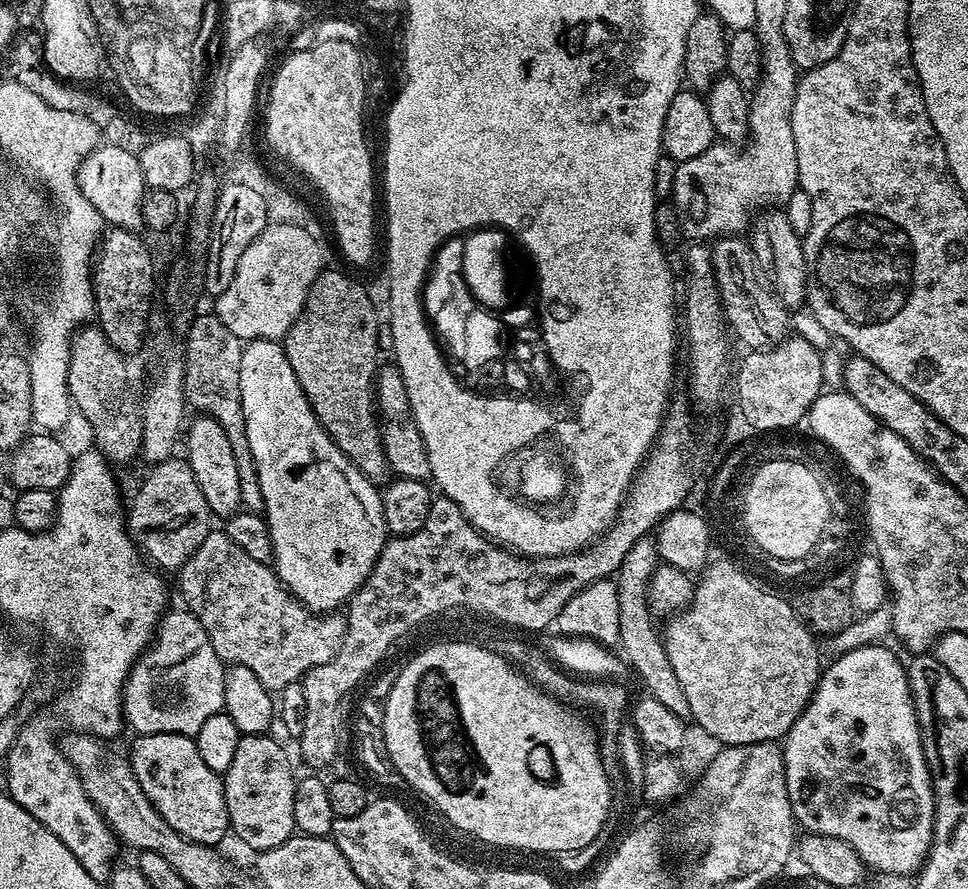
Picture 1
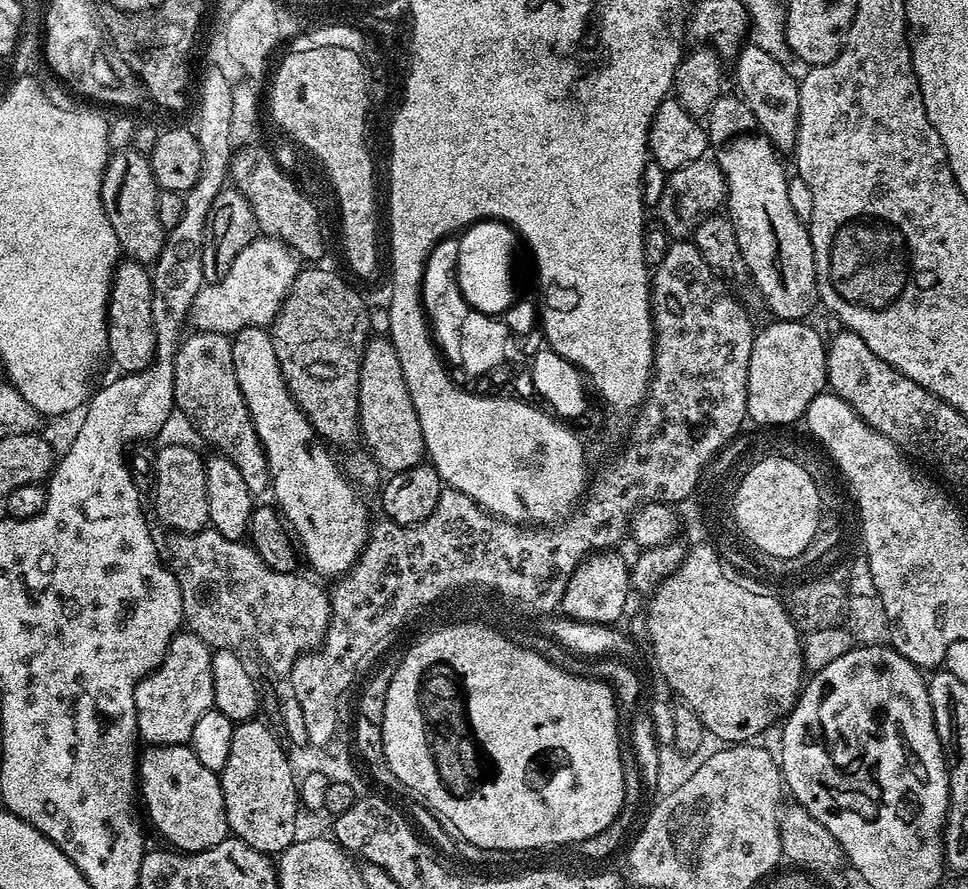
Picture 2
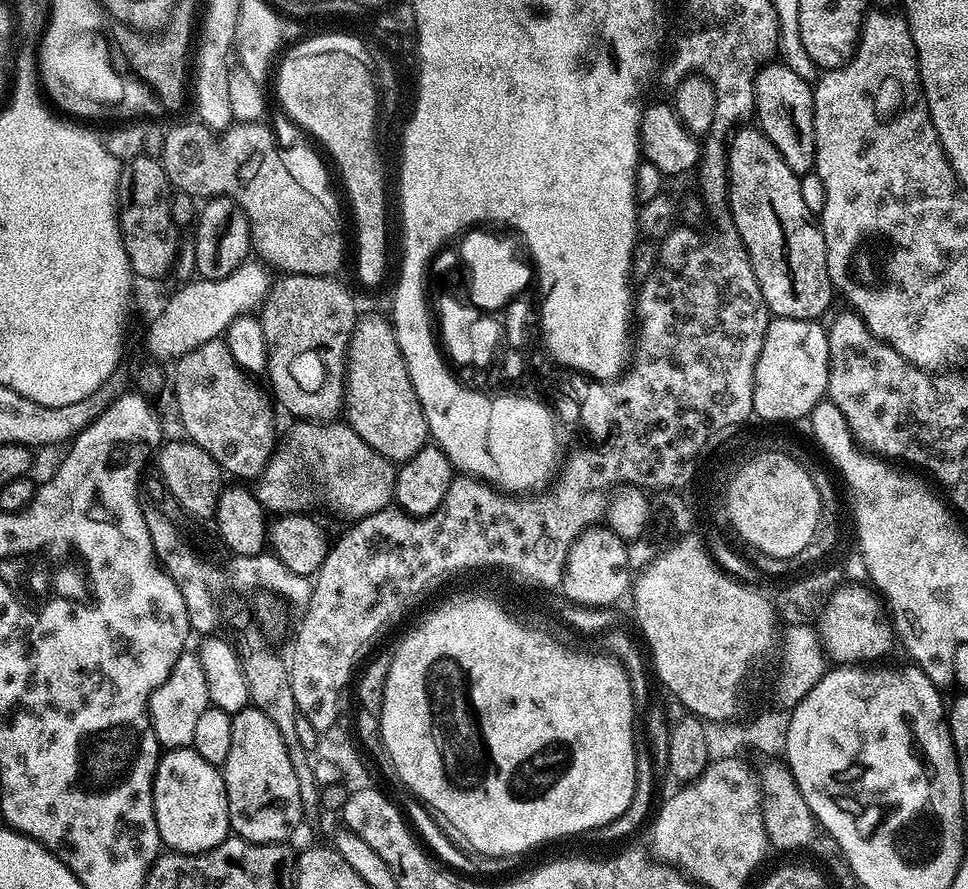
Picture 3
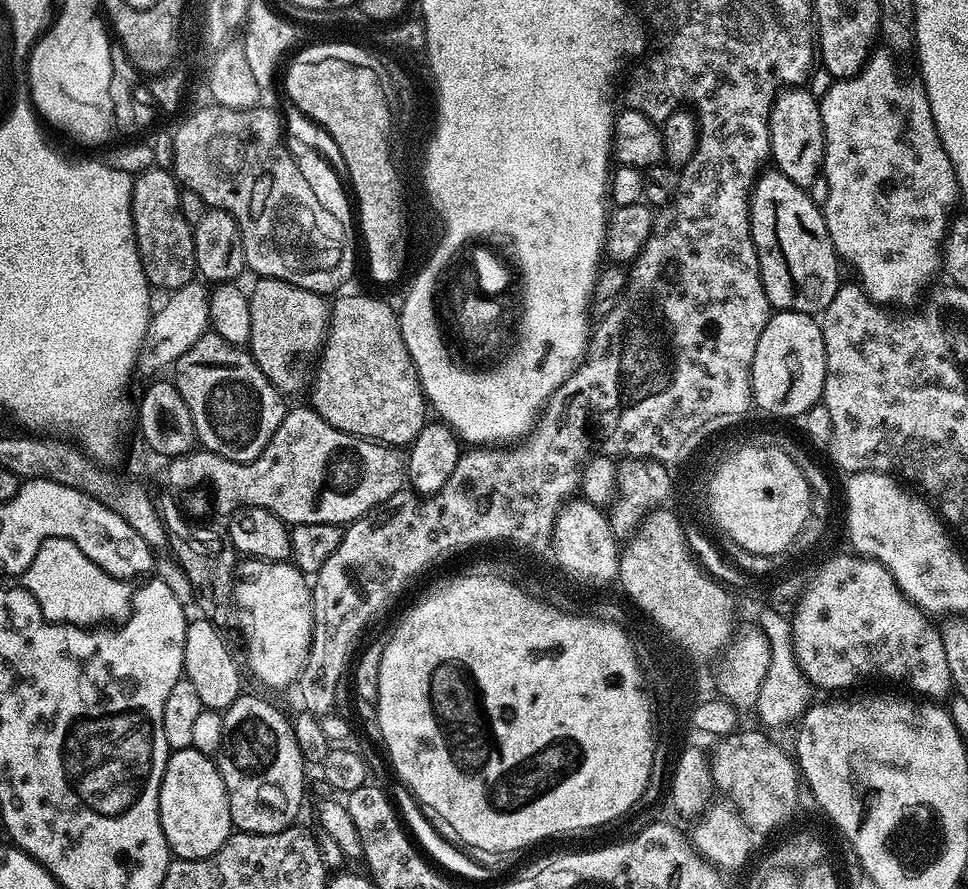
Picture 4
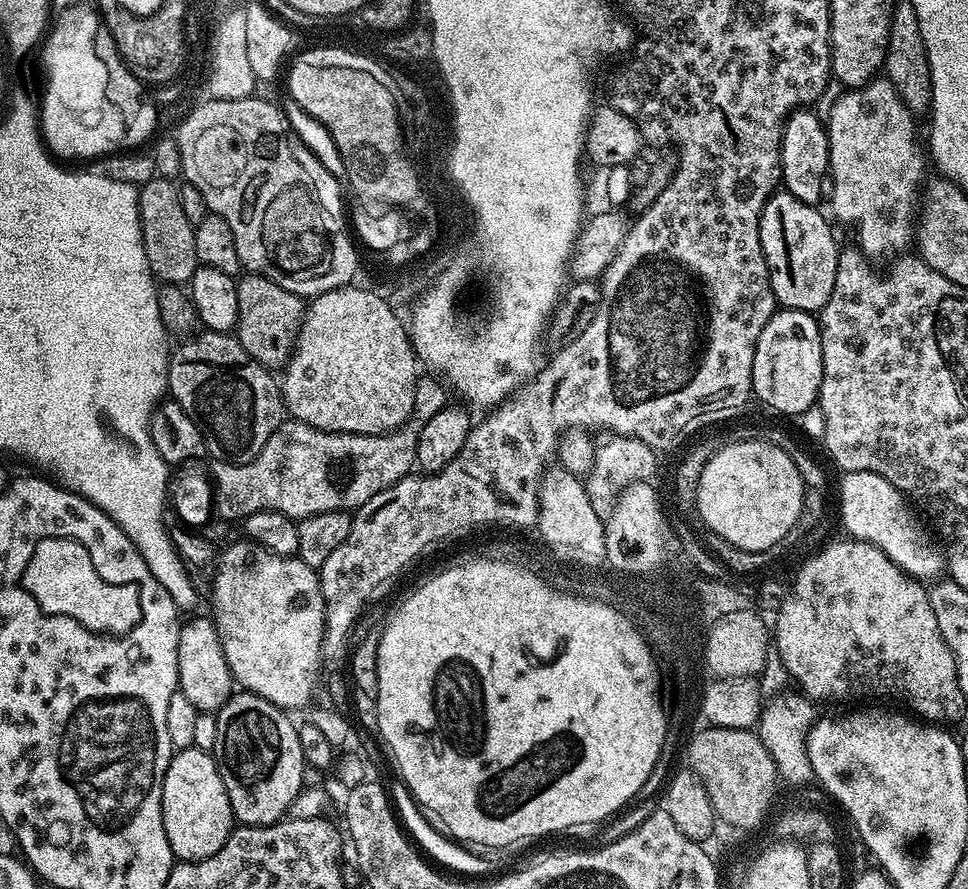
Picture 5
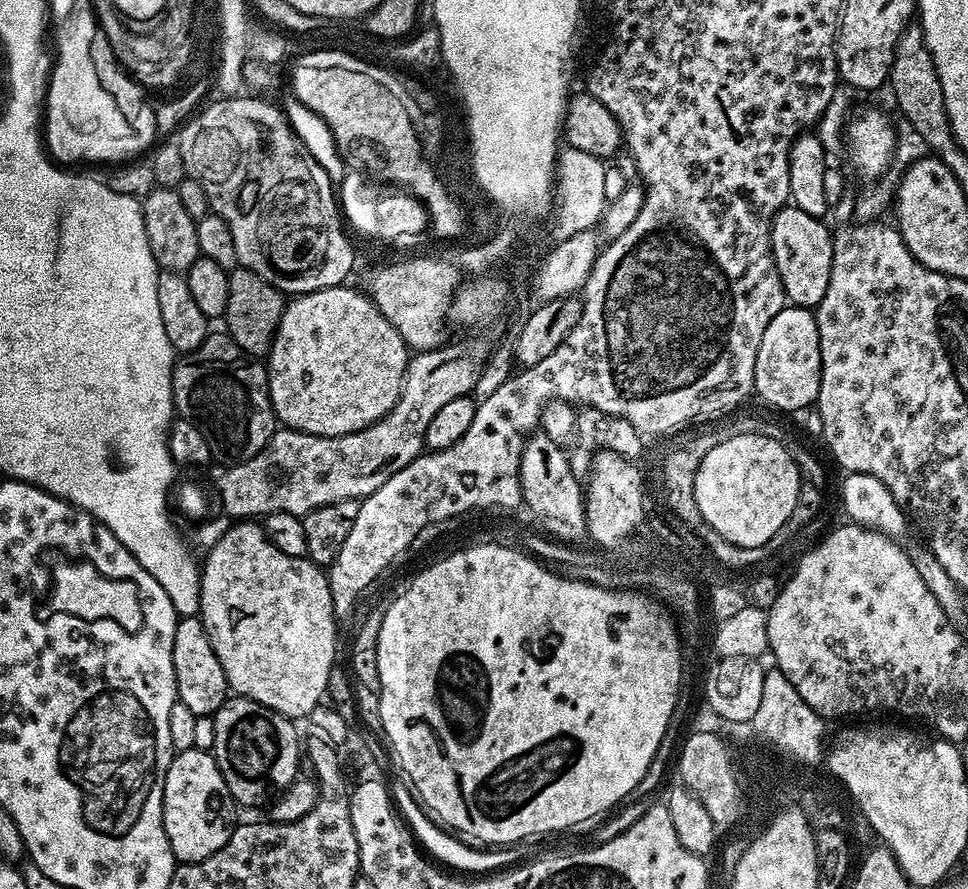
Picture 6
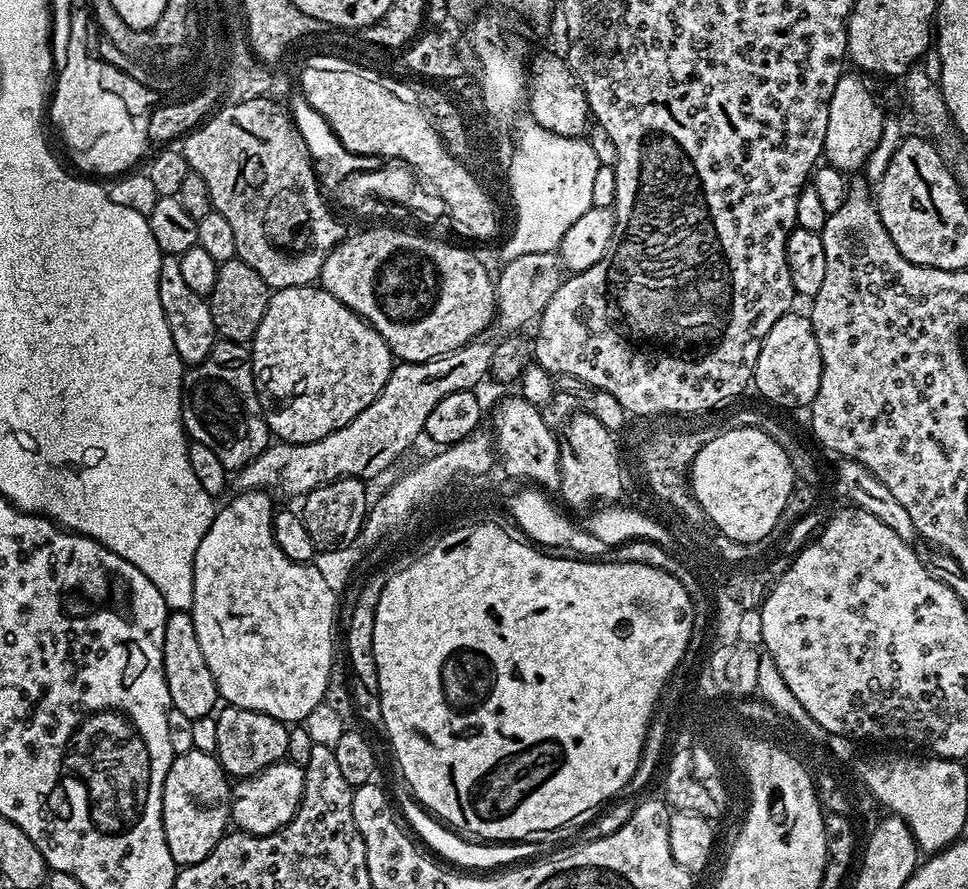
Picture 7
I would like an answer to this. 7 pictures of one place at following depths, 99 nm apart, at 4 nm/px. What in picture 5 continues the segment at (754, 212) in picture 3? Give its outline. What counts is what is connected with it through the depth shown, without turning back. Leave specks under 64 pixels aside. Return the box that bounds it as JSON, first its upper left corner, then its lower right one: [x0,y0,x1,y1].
[760,190,840,313]

